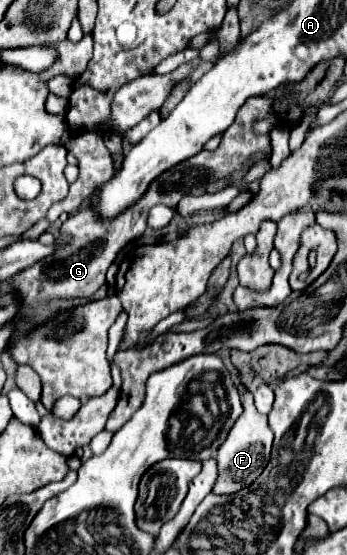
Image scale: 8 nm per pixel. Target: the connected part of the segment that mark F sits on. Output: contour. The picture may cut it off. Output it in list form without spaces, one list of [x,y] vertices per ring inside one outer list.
[[[250,391],[242,393],[242,407],[244,407],[244,413],[238,417],[226,441],[218,449],[218,479],[212,489],[212,493],[216,495],[232,495],[238,489],[248,487],[264,471],[270,459],[270,447],[272,447],[274,433],[266,425],[266,415],[258,413],[258,409],[254,407],[254,399]]]

